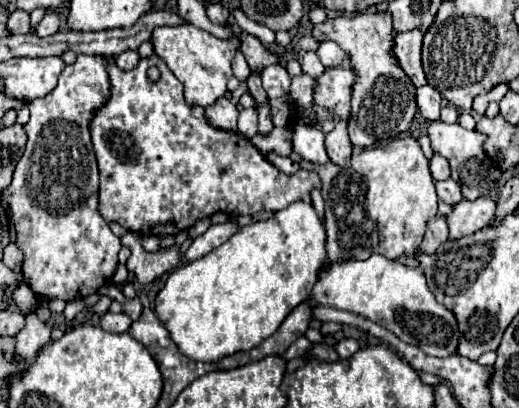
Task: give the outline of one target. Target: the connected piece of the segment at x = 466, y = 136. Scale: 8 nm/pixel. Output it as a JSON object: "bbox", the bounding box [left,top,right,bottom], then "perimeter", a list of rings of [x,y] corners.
{"bbox":[428,120,500,200],"perimeter":[[[436,120],[436,122],[428,124],[428,138],[430,138],[432,150],[450,162],[452,178],[456,182],[464,184],[464,198],[466,200],[476,200],[478,196],[484,196],[486,192],[490,192],[494,182],[498,182],[500,172],[494,168],[494,164],[490,162],[490,158],[482,150],[482,144],[486,140],[484,134],[480,134],[476,130],[472,130],[472,132],[464,130],[460,124],[446,124],[442,120]]]}

